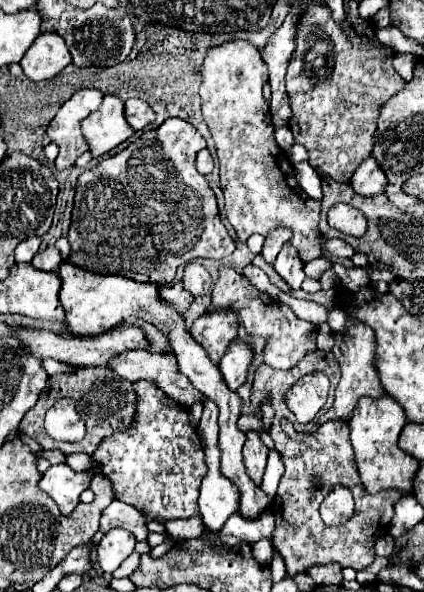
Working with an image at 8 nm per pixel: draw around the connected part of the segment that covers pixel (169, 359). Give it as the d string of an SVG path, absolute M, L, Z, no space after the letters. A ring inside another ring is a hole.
M127 350L127 354L117 354L105 364L113 374L135 382L139 378L155 380L157 386L181 406L191 406L203 400L201 392L191 386L185 374L179 372L173 354L151 354L147 350Z

